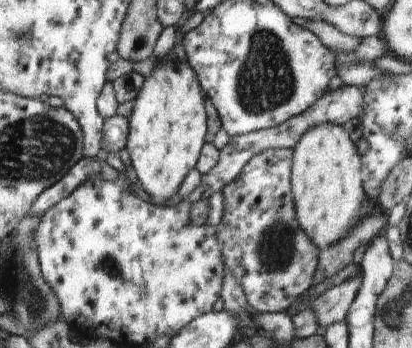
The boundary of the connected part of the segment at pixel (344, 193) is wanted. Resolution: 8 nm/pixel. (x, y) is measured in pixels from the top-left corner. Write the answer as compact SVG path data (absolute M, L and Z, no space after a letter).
M323 122L311 126L293 148L291 192L300 227L319 250L344 238L359 219L365 191L361 155L343 126Z

